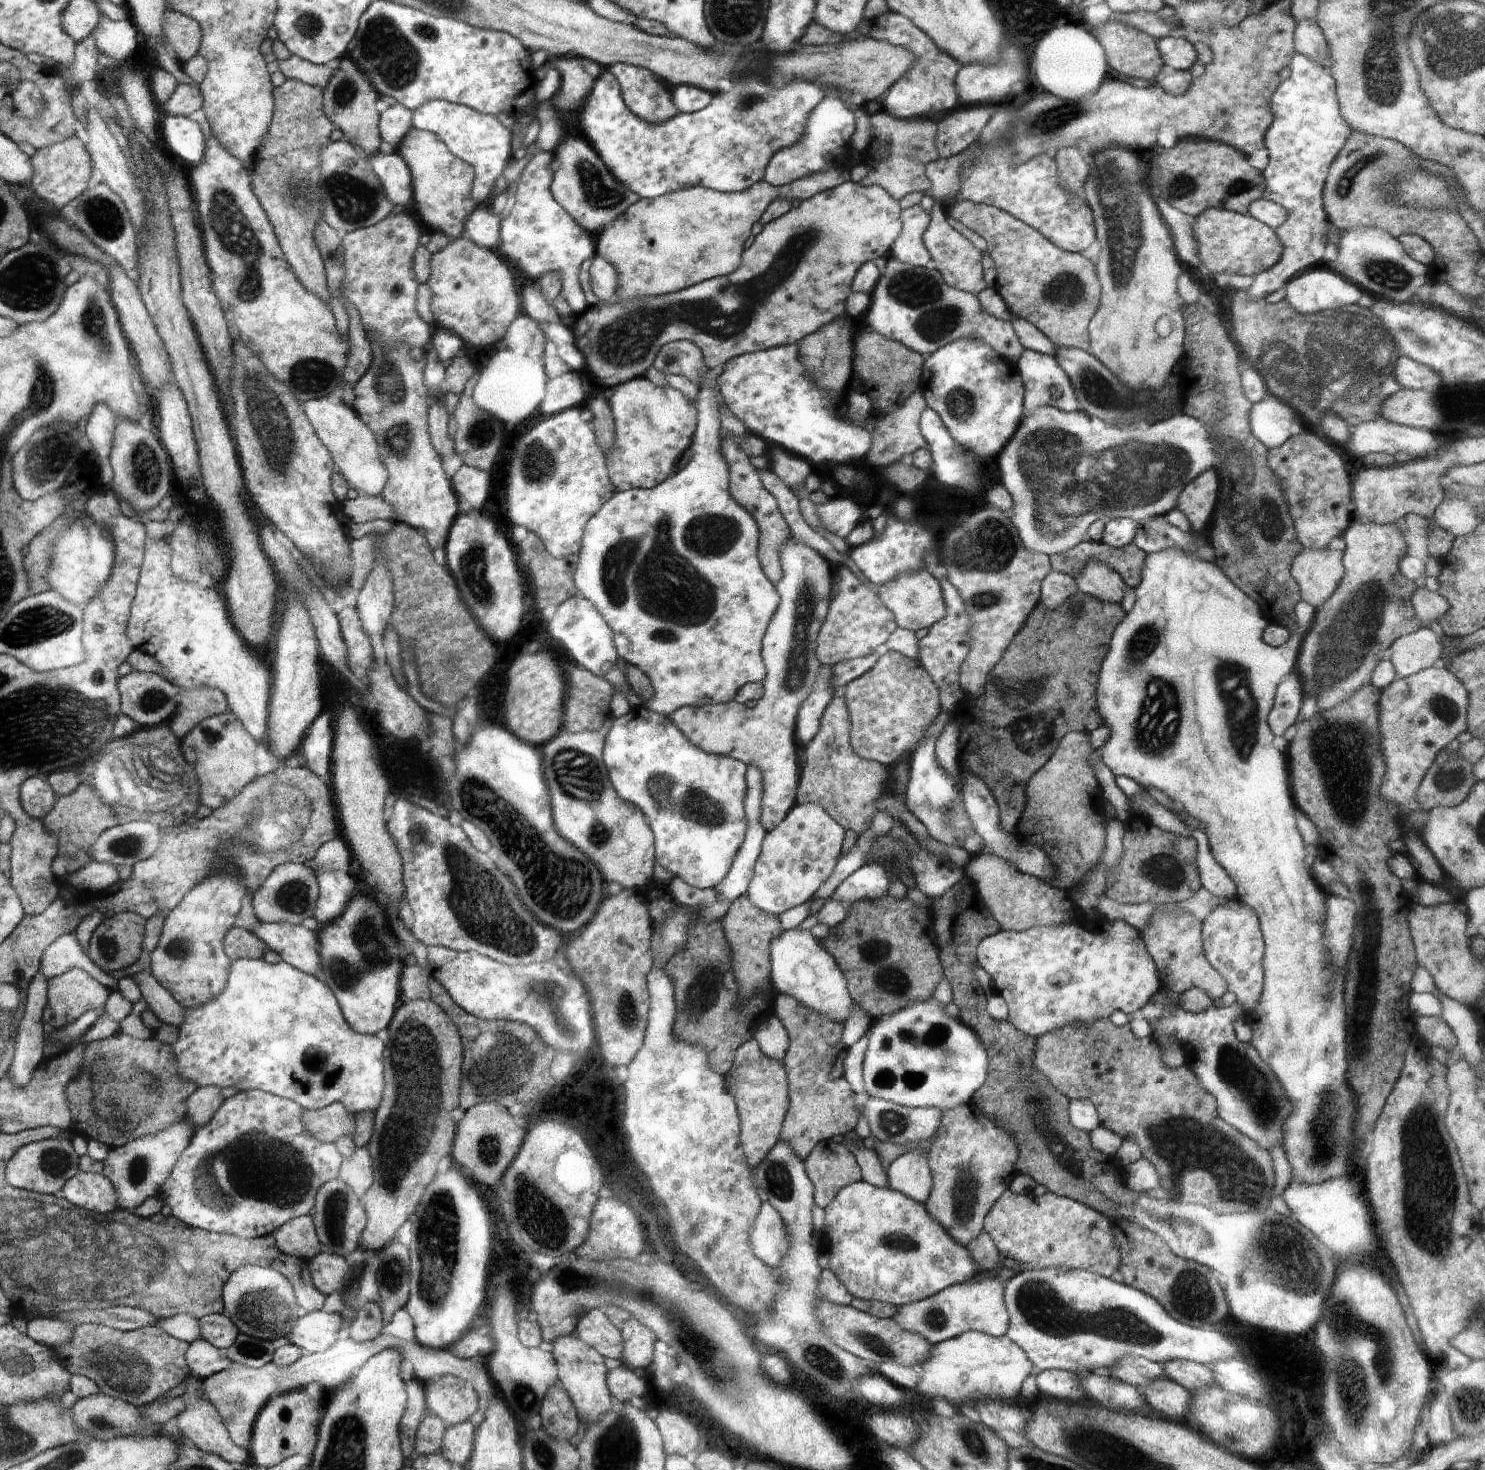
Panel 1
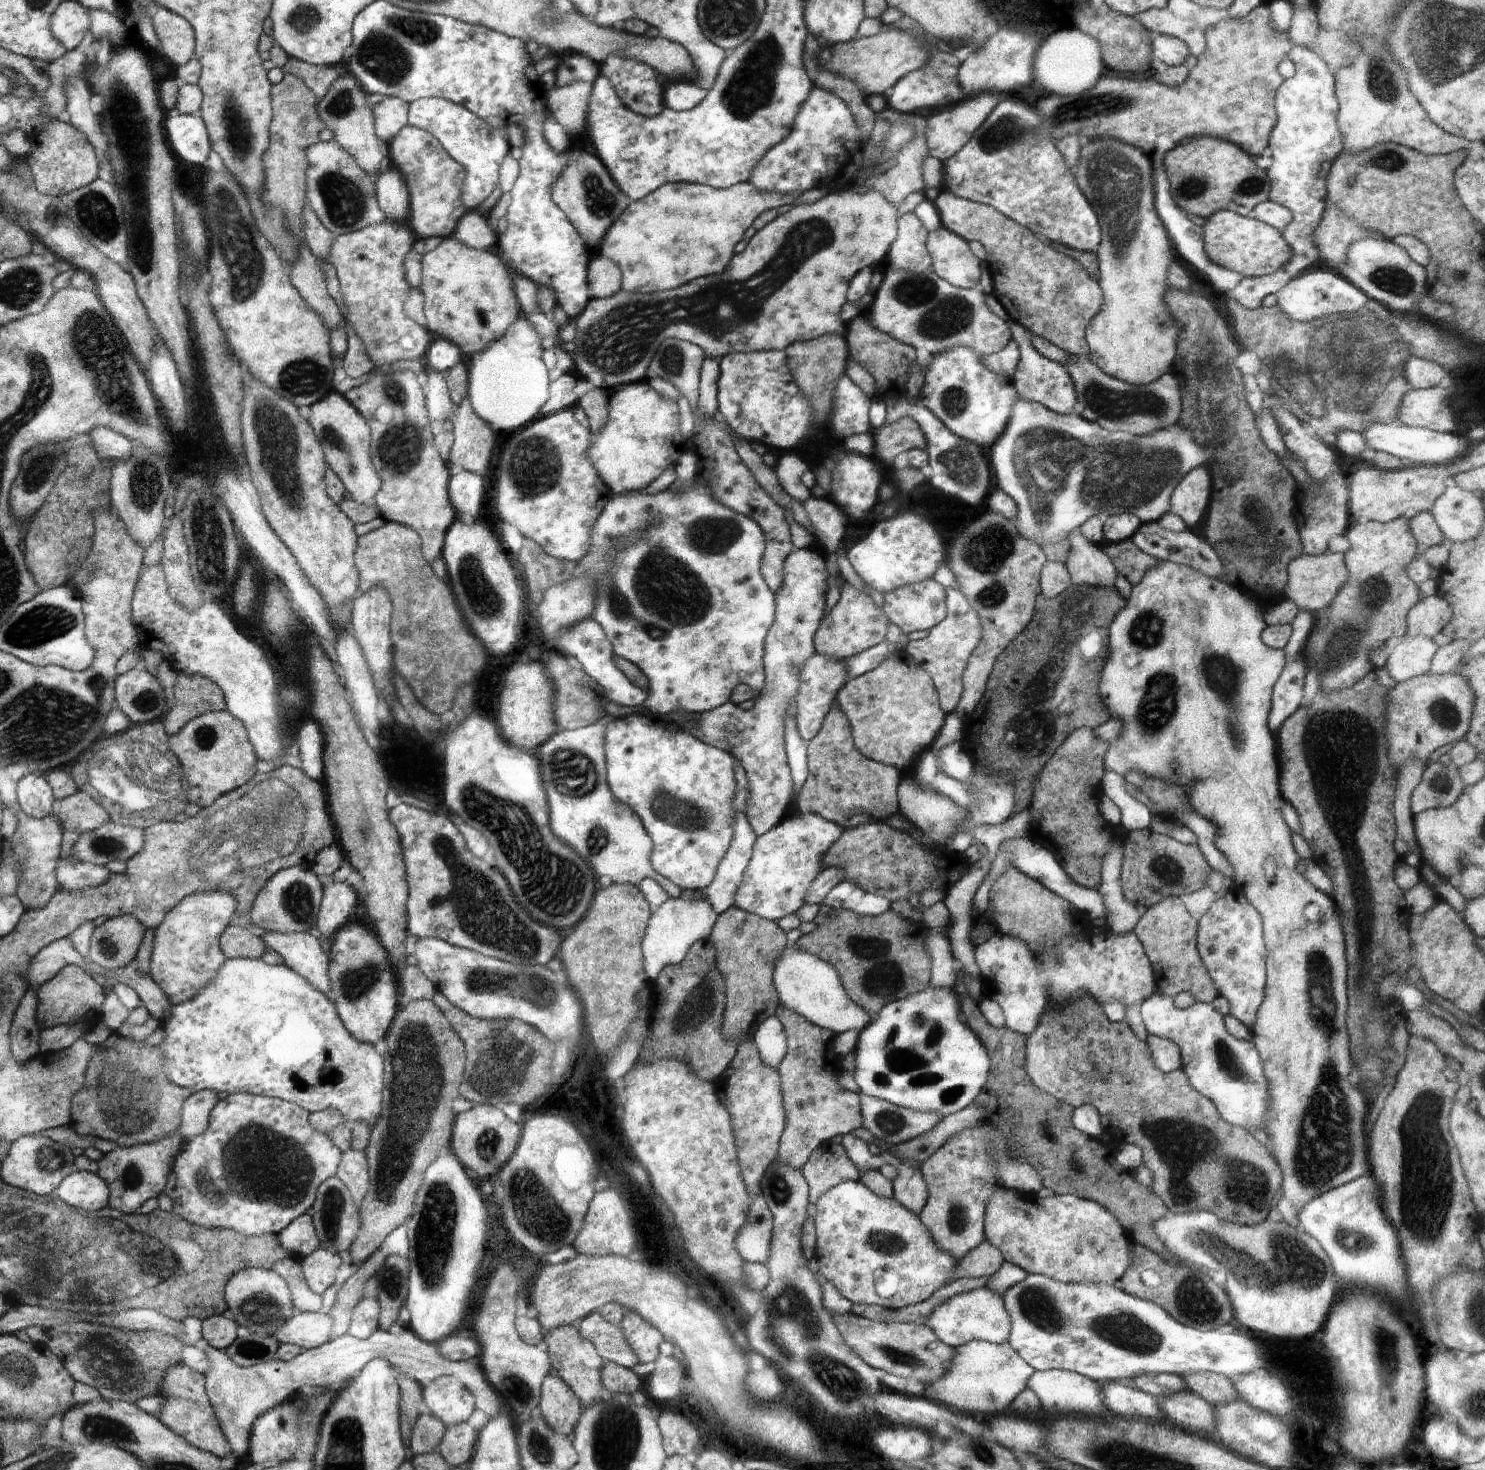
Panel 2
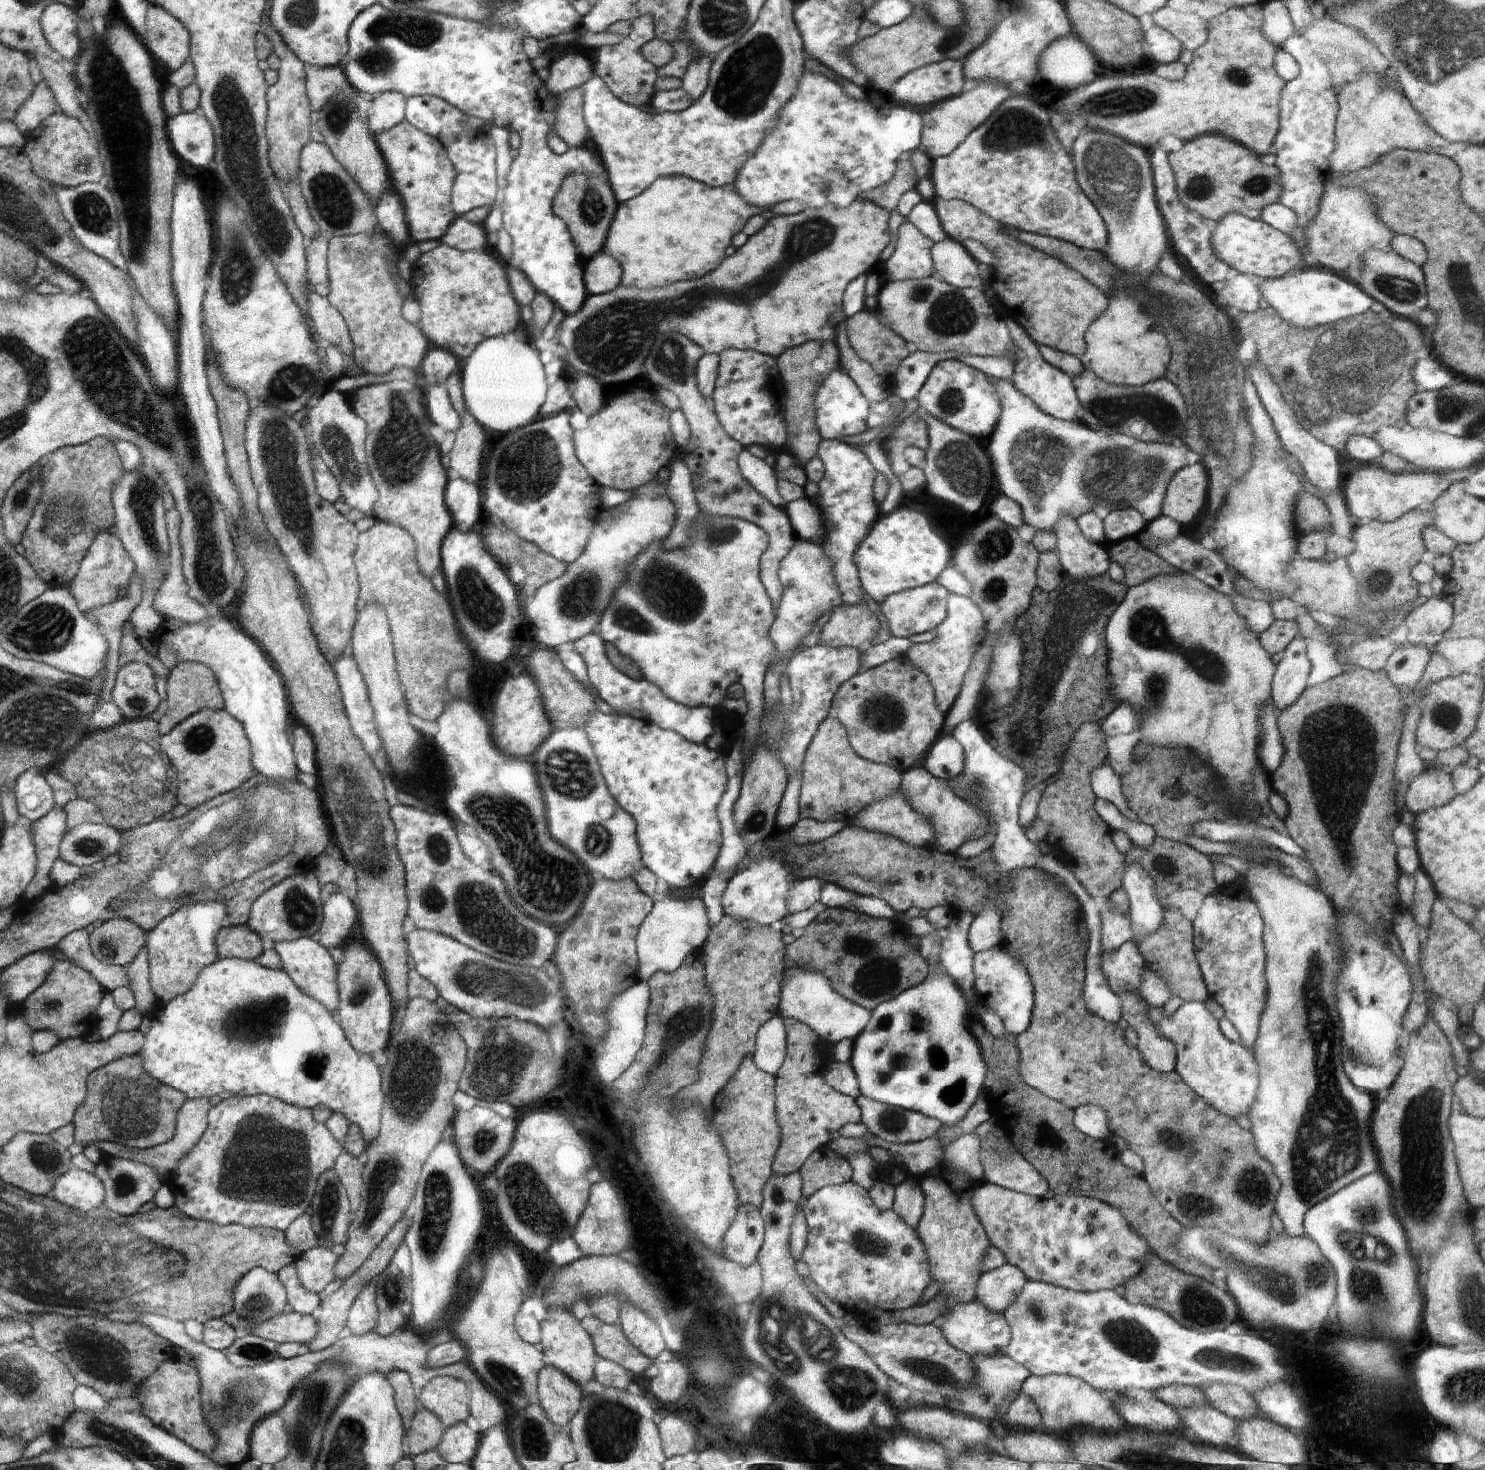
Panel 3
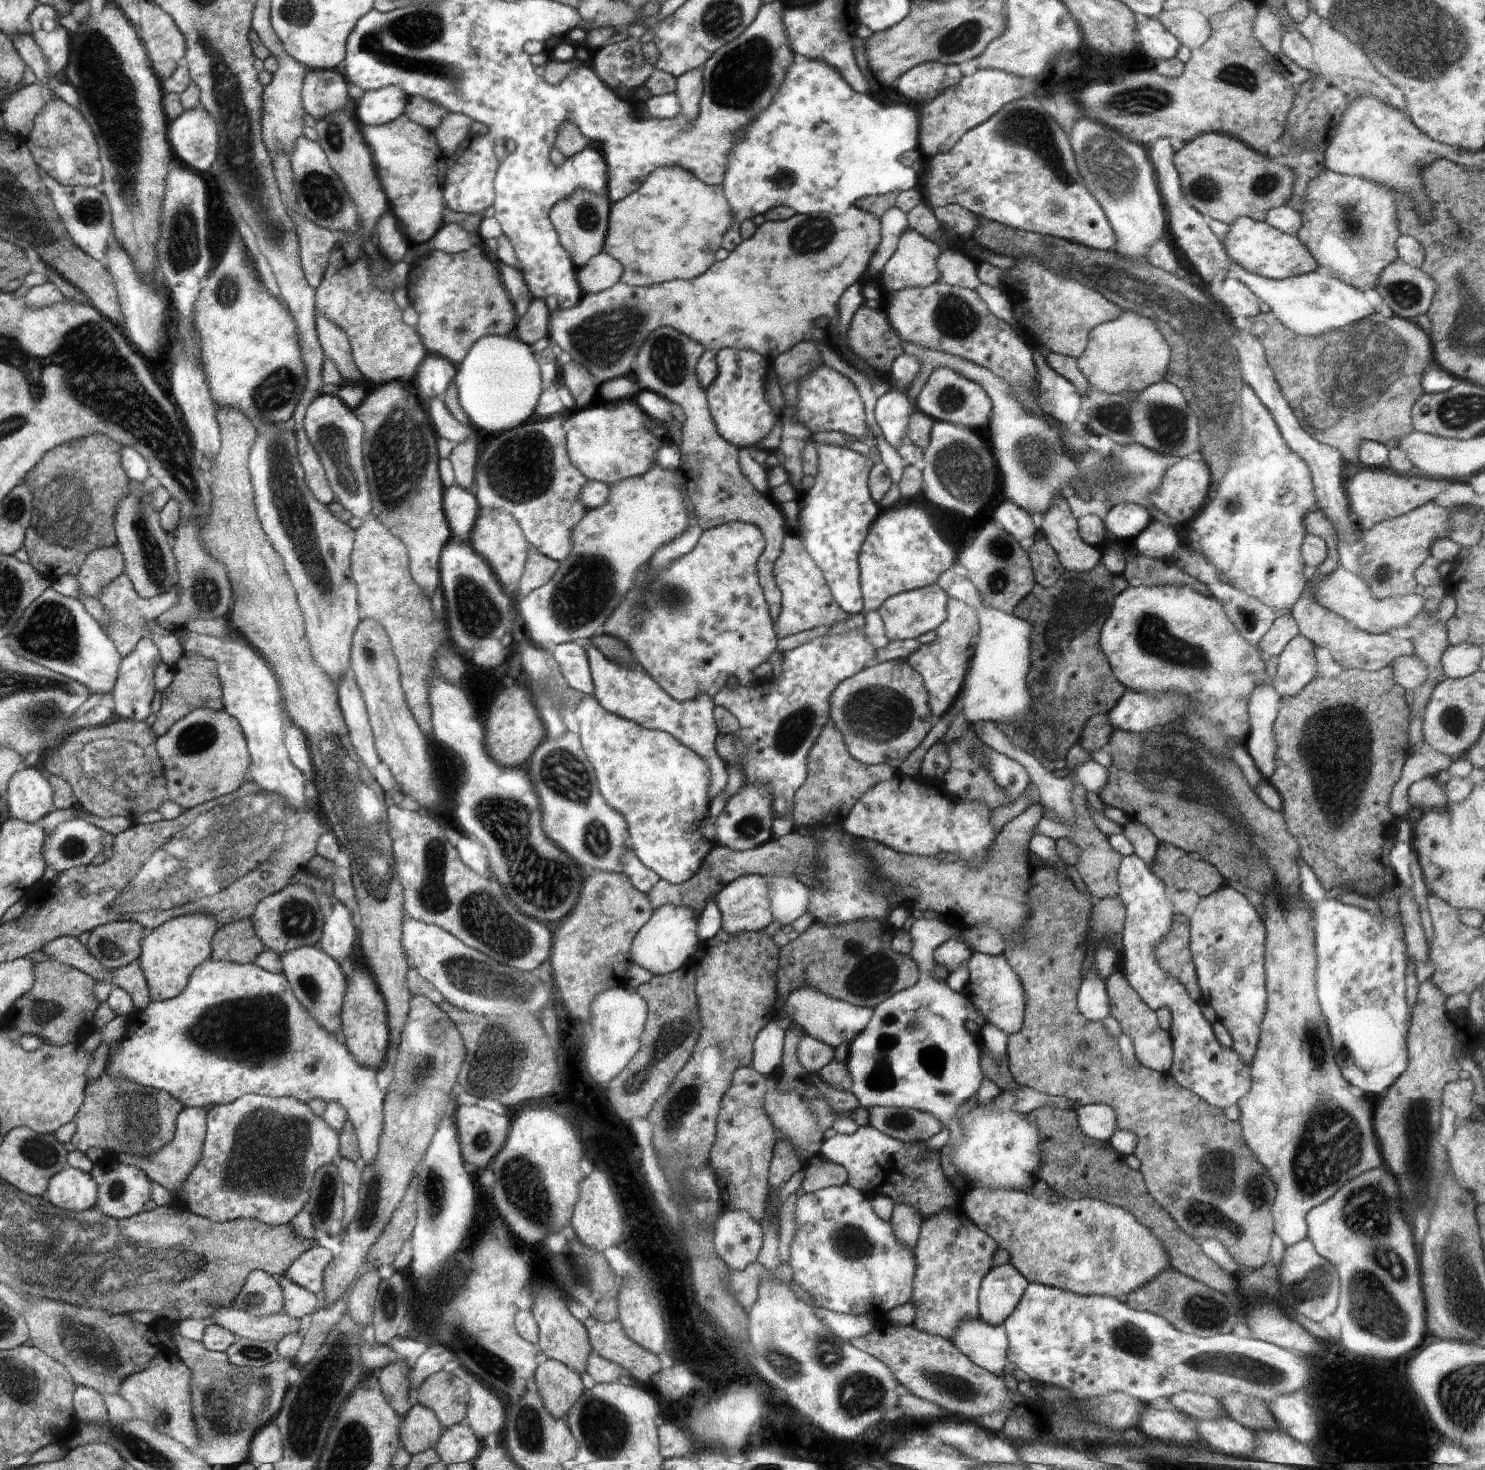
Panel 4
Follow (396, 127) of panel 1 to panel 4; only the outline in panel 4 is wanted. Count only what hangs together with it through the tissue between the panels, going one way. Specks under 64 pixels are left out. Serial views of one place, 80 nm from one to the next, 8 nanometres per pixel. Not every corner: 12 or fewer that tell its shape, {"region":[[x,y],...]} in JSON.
{"region":[[400,87],[366,91],[356,109],[368,126],[406,114],[410,98]]}

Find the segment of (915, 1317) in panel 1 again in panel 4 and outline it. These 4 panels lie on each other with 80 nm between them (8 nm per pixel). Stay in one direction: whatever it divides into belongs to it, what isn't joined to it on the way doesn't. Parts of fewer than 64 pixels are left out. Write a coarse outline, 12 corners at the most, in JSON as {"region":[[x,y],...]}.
{"region":[[962,1321],[952,1344],[984,1370],[1007,1362],[1003,1323]]}

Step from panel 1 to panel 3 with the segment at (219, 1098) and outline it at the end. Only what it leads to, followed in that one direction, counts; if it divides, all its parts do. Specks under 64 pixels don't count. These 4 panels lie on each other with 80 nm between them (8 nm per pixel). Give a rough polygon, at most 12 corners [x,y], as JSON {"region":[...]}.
{"region":[[208,1097],[187,1099],[178,1131],[148,1150],[112,1152],[155,1168],[163,1182],[178,1171],[208,1128]]}

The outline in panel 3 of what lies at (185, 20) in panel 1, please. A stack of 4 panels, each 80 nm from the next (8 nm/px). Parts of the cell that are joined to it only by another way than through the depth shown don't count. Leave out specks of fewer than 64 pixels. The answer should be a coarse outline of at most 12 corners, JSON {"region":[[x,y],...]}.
{"region":[[148,7],[145,43],[172,72],[190,60],[187,25]]}

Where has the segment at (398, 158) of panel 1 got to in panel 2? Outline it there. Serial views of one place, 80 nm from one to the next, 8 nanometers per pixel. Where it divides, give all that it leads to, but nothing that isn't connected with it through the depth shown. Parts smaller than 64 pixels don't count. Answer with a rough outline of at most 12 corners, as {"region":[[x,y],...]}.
{"region":[[392,164],[375,174],[379,204],[405,222],[410,191]]}

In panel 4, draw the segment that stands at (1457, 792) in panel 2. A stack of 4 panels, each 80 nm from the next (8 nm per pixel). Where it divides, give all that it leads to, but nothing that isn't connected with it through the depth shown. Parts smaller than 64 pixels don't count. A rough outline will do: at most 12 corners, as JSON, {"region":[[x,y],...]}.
{"region":[[1436,776],[1413,782],[1407,792],[1410,808],[1446,807],[1445,786]]}

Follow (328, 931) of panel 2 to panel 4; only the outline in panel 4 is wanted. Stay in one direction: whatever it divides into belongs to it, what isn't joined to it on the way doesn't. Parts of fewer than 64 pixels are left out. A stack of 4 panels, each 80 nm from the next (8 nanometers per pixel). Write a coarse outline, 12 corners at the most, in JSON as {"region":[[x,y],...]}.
{"region":[[334,900],[318,946],[349,957],[358,934],[347,906]]}

